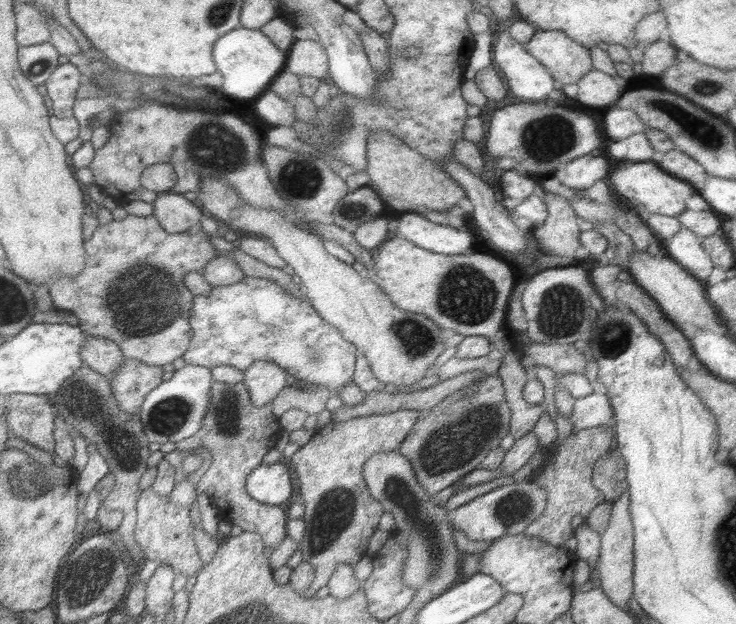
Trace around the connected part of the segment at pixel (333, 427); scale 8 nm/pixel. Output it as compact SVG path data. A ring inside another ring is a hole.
M397 410L387 414L351 418L345 422L331 420L287 460L287 464L295 470L299 484L297 488L305 508L301 516L305 520L305 536L299 542L303 562L315 568L313 584L301 596L311 598L319 588L327 586L339 564L355 568L357 562L365 556L369 538L379 528L379 520L385 510L381 502L369 494L369 488L361 476L363 462L371 458L371 454L383 450L395 452L411 434L411 428L415 426L419 414L419 410Z

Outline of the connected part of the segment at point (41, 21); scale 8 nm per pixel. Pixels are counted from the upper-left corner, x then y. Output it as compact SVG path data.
M13 2L13 12L15 12L15 22L17 22L15 40L17 40L19 48L45 44L51 40L49 28L47 28L49 22L35 6Z

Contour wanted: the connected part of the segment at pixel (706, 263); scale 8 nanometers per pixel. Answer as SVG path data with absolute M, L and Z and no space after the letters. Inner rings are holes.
M681 228L671 240L667 240L665 256L685 268L699 282L707 282L709 272L715 268L707 252L703 250L703 238L697 238L693 232Z

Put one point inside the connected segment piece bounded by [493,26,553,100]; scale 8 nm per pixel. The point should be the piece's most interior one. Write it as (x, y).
(526, 78)

